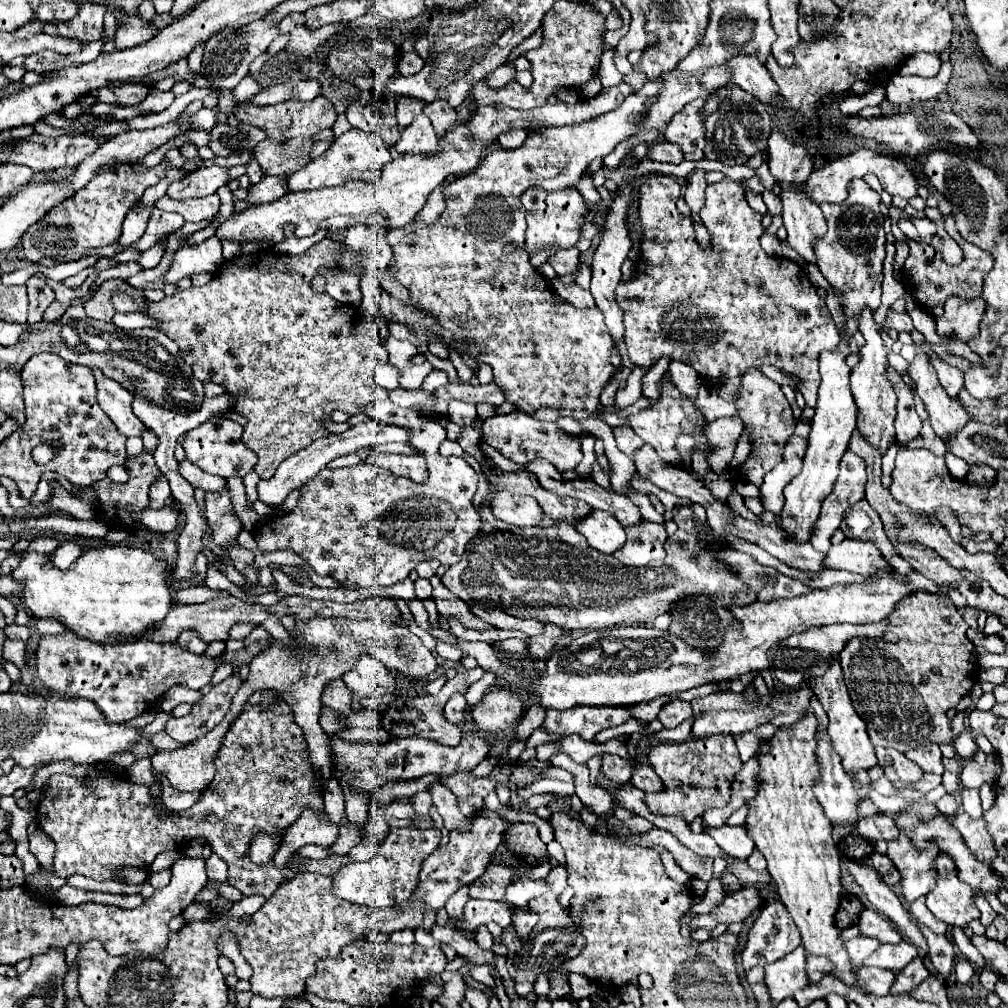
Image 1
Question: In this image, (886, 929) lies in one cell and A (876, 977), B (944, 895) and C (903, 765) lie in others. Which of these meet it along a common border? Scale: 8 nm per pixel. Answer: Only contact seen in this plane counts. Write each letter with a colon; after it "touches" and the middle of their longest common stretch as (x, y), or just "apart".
A: apart
B: apart
C: apart

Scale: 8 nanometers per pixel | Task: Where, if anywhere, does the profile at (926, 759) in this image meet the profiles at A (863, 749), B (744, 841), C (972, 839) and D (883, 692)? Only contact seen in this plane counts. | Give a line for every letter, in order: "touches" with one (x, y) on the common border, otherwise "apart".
A: apart
B: apart
C: apart
D: touches (922, 746)

